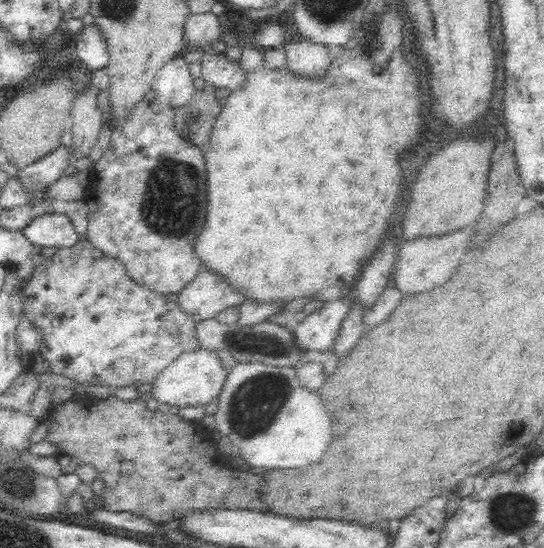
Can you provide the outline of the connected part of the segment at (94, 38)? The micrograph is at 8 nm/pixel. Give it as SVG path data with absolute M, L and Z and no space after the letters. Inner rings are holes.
M95 24L85 25L77 32L76 39L76 53L79 58L86 63L90 73L96 70L101 70L101 68L106 68L110 61L108 46L105 39L103 39L103 35L101 35L101 32L99 32L99 29L97 29Z

